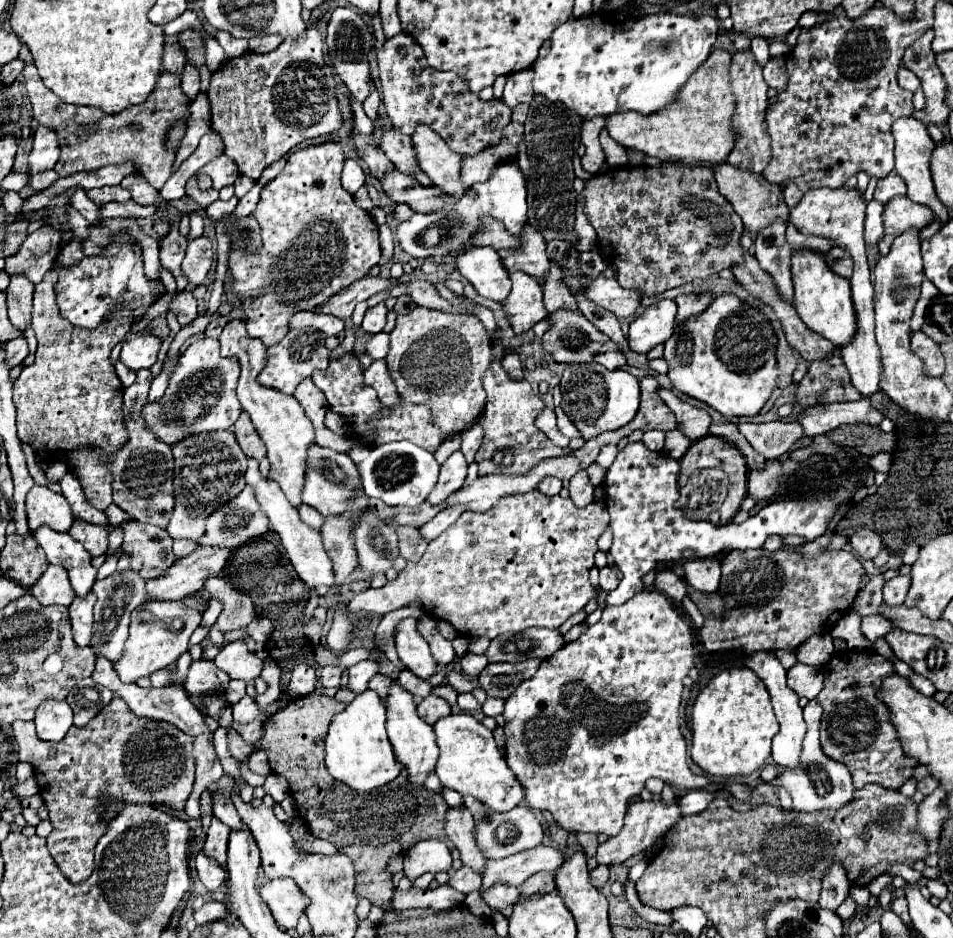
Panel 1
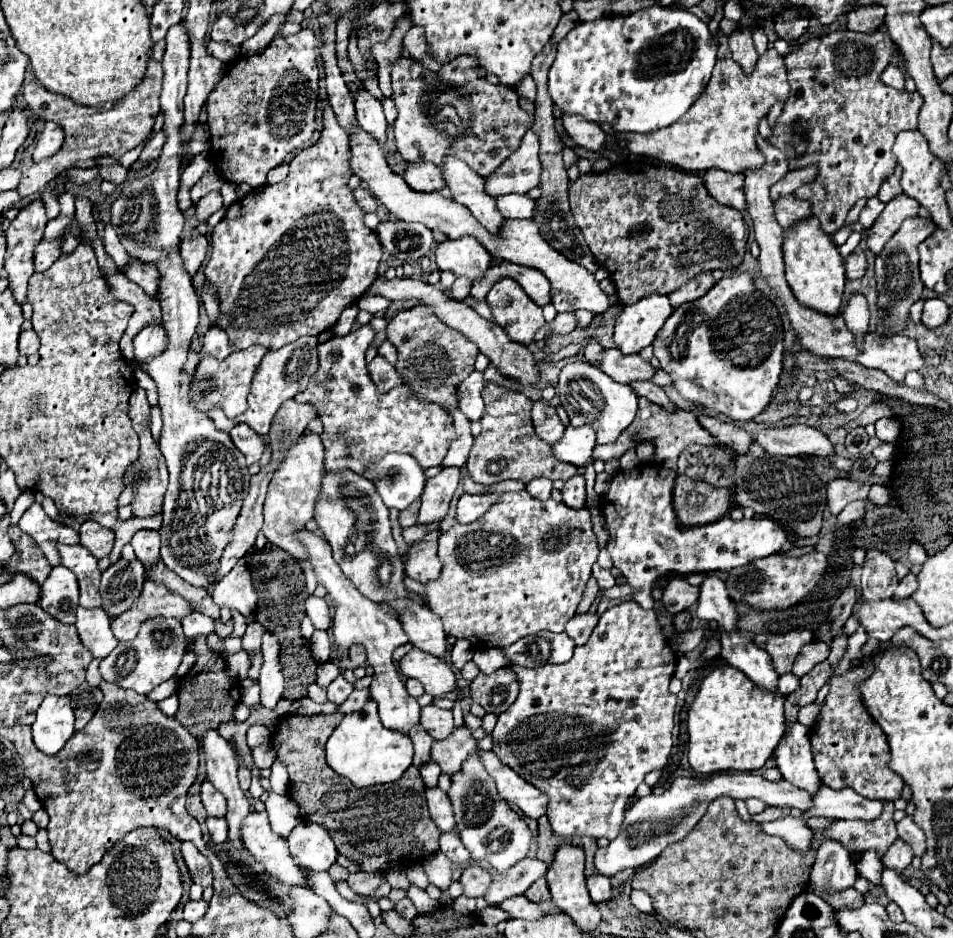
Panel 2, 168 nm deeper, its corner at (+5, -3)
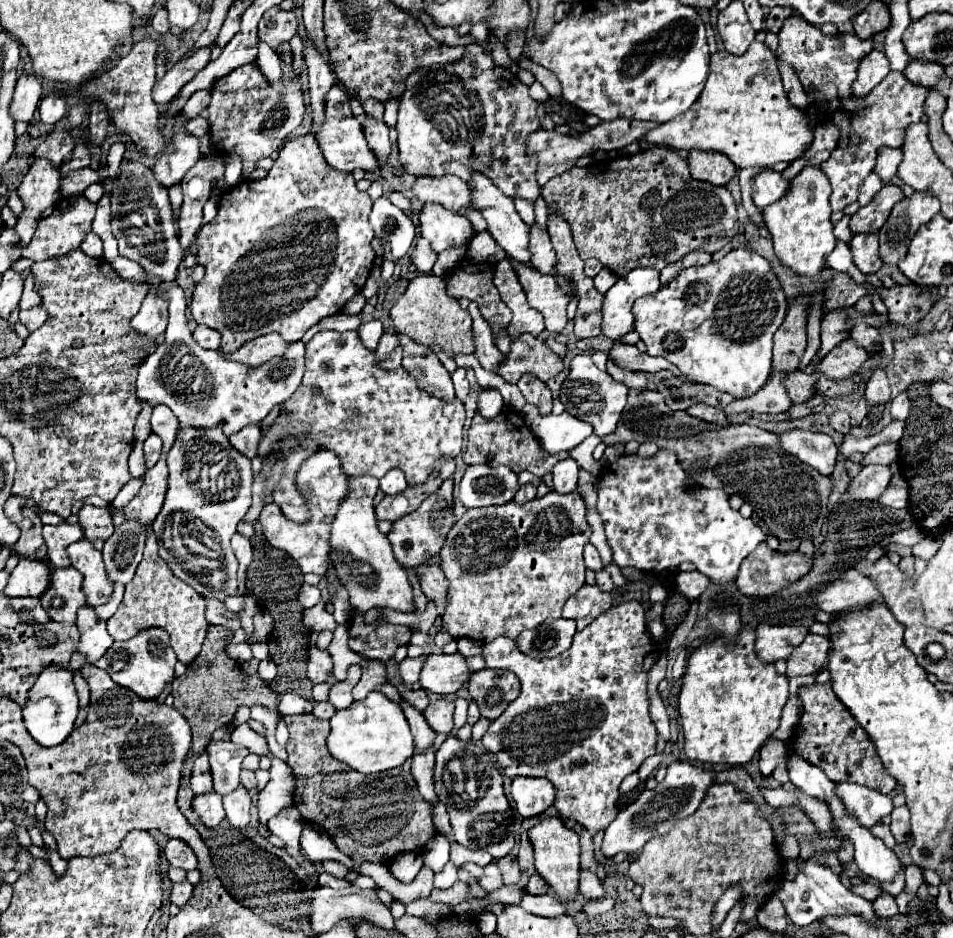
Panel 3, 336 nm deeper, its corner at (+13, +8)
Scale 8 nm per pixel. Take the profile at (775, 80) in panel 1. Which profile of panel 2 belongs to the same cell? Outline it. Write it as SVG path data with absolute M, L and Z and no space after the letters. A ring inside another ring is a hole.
M768 48L760 58L752 74L744 74L742 68L732 58L720 58L714 66L710 84L706 92L696 100L694 108L682 116L670 128L662 128L652 134L630 134L630 152L650 158L660 158L664 164L704 172L710 168L720 168L726 172L746 172L758 170L766 164L764 154L756 146L758 124L768 116L776 102L788 98L788 80L784 58Z

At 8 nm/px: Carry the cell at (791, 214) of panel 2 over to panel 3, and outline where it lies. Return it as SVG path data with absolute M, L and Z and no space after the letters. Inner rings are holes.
M764 169L754 179L752 199L760 209L764 209L764 207L776 203L780 197L784 197L788 189L790 189L790 183L786 179L782 179L780 173L776 173L772 169Z

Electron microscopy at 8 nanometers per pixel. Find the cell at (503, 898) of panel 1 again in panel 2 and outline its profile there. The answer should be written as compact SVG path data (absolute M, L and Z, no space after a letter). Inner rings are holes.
M512 896L500 904L502 910L506 910L512 918L524 918L524 920L538 920L546 916L548 912L542 910L538 904L530 902L526 896Z

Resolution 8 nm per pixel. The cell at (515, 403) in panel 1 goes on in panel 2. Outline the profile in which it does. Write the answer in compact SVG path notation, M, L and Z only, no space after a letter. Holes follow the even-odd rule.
M486 384L482 398L486 404L480 418L482 432L474 440L470 458L466 462L468 474L474 482L490 486L502 480L520 480L528 484L532 478L538 476L548 480L568 480L576 474L576 468L572 464L562 464L560 460L554 460L550 446L536 436L530 420L532 400L528 400L520 392L512 392L496 384Z

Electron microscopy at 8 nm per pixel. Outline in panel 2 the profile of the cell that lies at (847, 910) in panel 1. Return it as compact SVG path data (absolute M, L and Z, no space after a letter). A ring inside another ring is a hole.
M846 888L842 892L824 894L824 900L832 908L860 908L864 904L864 896L858 890L854 890L854 888Z

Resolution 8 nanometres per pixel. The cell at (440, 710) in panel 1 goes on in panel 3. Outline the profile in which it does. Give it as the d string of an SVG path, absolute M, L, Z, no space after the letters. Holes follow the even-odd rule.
M436 699L424 709L424 717L428 725L436 733L450 733L452 731L452 715L454 715L454 703L450 699Z

